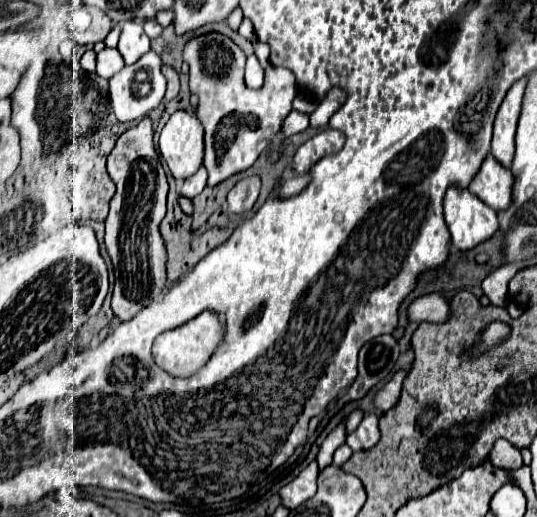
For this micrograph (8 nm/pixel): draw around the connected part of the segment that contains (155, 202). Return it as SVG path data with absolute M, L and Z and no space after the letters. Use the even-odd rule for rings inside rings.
M149 117L141 119L119 137L115 149L107 157L107 171L117 187L105 219L105 245L115 269L111 309L119 321L127 321L157 299L165 287L165 243L159 235L159 223L165 217L169 185L153 147Z

